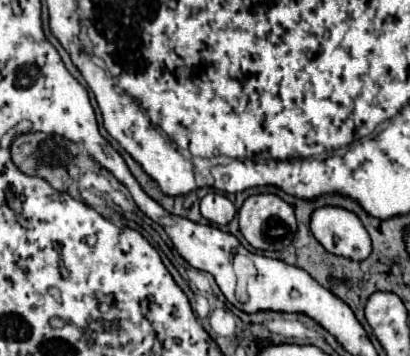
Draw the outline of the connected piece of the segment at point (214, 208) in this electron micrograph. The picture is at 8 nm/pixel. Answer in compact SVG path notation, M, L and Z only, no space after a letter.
M206 195L200 201L200 211L202 211L204 219L208 219L210 223L220 225L220 227L228 225L236 215L232 201L224 195Z

